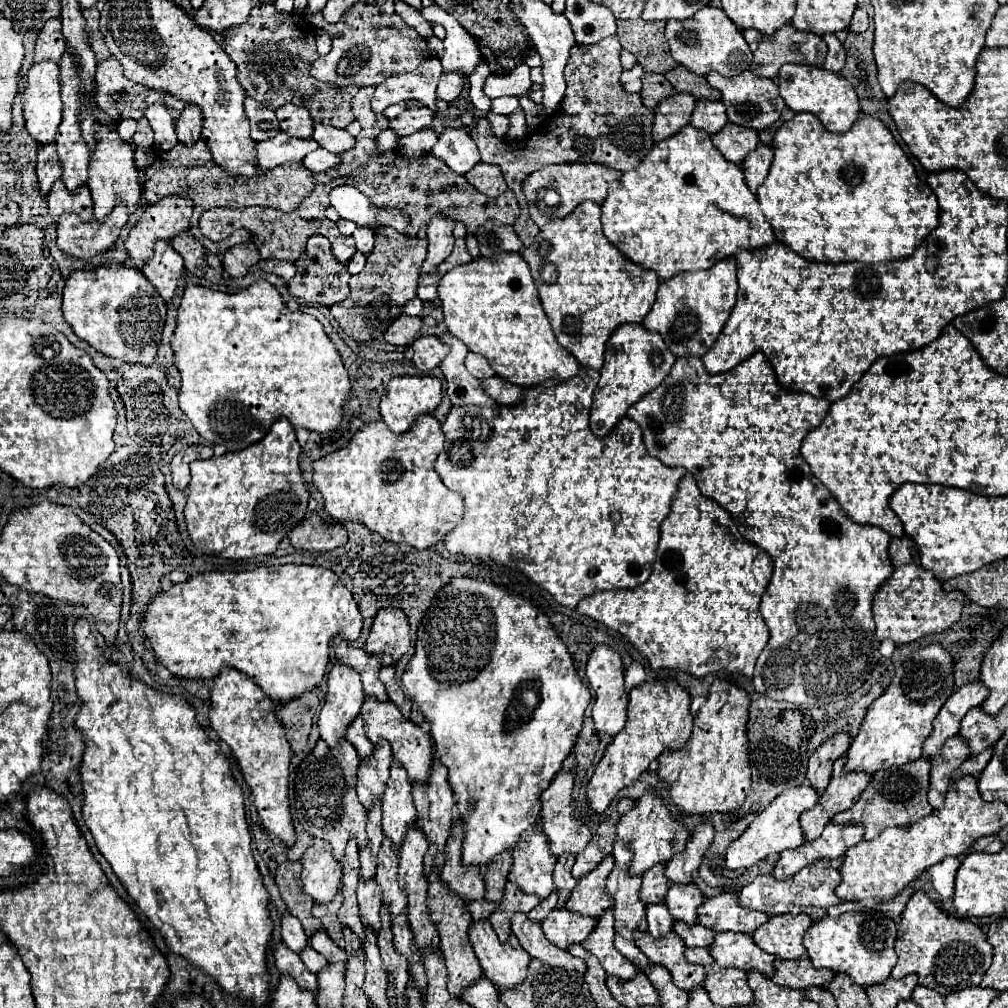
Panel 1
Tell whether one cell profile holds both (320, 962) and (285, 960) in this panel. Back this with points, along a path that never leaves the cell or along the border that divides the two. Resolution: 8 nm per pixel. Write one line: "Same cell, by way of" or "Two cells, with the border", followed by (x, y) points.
Two cells, with the border (299, 954), (300, 959), (308, 968), (308, 971), (317, 974)

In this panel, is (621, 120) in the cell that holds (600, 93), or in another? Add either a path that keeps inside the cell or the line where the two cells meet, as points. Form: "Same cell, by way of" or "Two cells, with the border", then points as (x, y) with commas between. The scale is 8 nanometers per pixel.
Same cell, by way of (619, 117)

